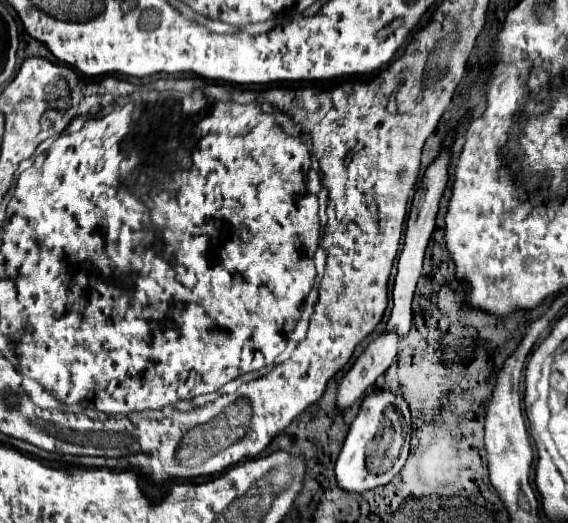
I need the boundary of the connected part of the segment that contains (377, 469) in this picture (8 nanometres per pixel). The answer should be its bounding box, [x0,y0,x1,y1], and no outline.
[335,391,411,495]

